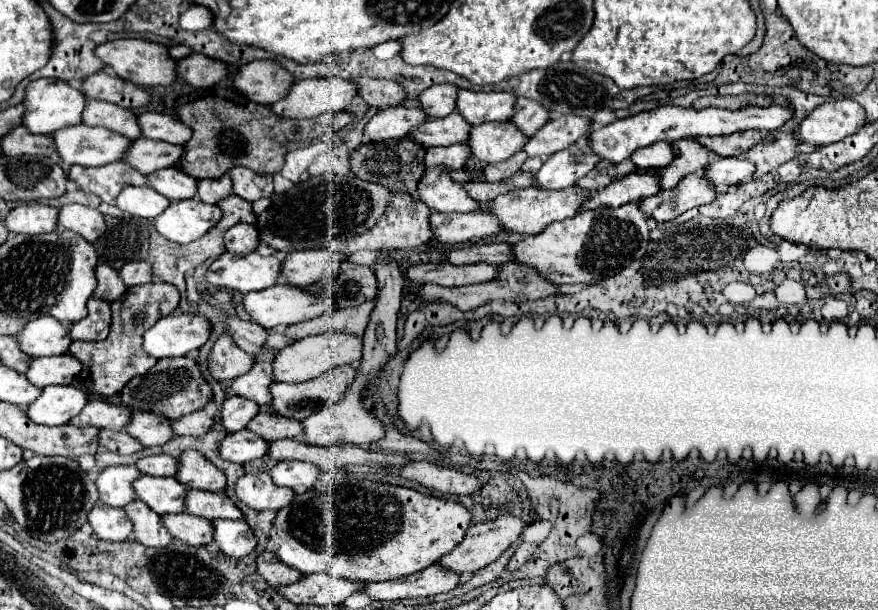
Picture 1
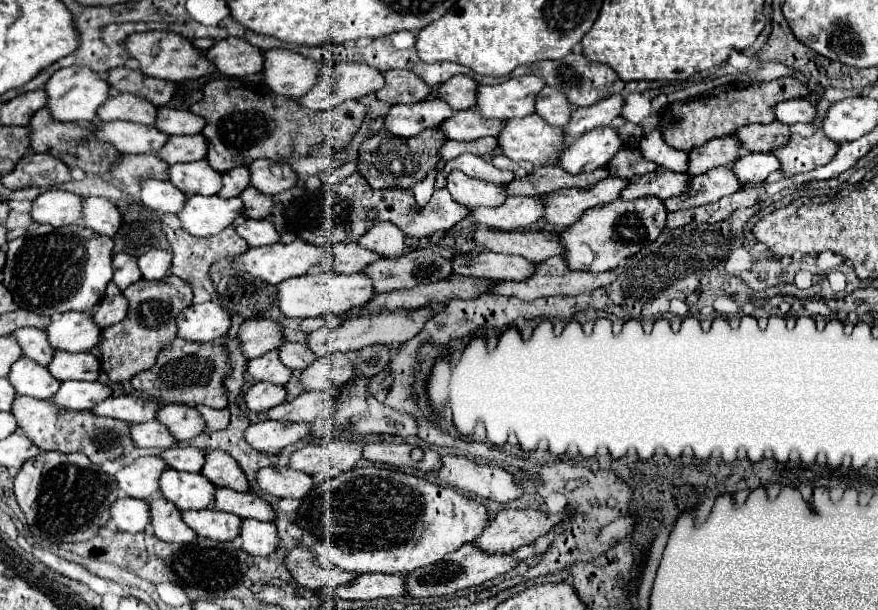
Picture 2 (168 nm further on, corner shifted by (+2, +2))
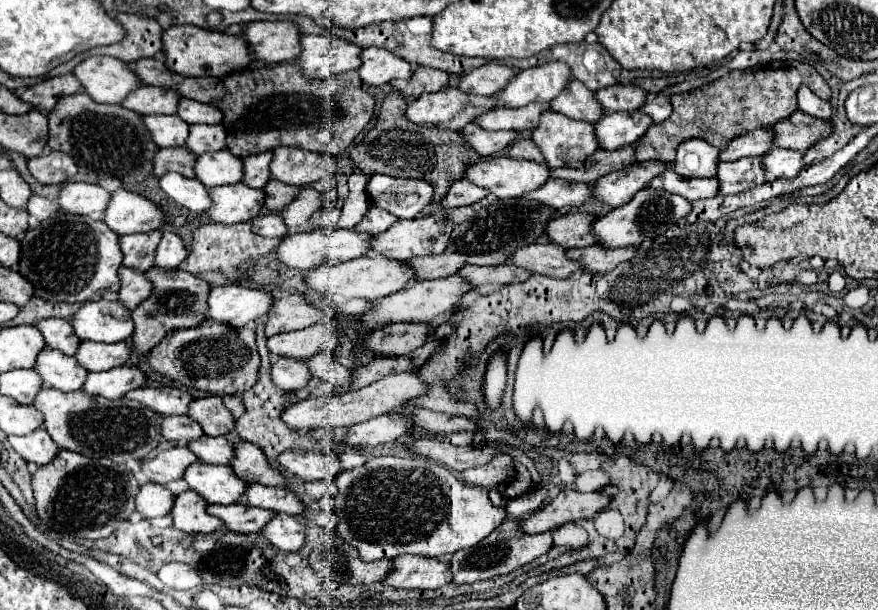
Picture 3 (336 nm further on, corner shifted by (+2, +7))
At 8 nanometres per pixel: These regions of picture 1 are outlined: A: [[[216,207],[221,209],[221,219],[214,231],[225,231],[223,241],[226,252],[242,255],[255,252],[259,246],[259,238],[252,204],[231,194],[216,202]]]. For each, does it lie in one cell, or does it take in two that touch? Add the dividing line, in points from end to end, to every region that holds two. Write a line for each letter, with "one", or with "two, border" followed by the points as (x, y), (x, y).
A: two, border (254, 224), (237, 222), (225, 231)

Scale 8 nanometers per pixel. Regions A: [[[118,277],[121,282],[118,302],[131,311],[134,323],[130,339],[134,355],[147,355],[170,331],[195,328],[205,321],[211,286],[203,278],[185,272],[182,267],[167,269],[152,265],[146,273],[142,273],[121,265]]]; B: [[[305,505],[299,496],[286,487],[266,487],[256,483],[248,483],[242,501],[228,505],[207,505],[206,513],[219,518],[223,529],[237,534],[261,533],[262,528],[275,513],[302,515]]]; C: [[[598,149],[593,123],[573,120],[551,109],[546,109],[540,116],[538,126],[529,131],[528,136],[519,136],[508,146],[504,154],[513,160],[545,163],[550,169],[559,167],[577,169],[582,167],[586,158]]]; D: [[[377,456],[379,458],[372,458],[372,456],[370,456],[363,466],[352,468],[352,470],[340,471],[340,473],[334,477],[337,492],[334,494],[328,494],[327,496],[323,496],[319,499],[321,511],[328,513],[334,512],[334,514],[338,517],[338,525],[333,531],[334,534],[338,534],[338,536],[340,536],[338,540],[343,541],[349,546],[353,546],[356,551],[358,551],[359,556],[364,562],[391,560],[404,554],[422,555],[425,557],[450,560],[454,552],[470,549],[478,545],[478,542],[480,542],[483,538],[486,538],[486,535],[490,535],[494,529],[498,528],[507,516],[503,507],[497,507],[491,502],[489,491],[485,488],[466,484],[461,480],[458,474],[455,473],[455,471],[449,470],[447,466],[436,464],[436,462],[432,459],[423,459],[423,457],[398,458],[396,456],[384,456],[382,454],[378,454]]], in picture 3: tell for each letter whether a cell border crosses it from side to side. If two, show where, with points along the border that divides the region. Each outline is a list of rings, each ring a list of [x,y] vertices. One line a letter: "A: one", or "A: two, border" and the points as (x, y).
A: two, border (145, 273), (144, 276), (150, 282), (150, 293), (131, 311)
B: two, border (241, 501), (248, 505), (270, 509), (274, 513)
C: two, border (528, 136), (540, 151), (545, 162)
D: one

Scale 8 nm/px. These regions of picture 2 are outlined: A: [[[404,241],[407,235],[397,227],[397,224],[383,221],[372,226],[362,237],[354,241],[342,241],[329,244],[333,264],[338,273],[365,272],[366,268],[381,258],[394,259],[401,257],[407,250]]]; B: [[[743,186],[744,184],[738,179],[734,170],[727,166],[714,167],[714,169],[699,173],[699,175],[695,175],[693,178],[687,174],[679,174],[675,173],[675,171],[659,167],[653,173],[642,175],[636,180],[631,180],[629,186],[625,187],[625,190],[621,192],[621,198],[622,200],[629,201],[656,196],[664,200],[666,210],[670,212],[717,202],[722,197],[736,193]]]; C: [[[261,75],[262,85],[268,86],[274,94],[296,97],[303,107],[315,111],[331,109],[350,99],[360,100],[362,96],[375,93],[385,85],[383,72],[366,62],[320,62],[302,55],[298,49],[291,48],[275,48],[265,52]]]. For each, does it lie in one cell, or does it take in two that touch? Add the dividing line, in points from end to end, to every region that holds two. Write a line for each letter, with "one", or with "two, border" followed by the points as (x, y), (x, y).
A: two, border (356, 242), (364, 247), (375, 250), (382, 257)
B: two, border (691, 178), (689, 187), (684, 193), (664, 200)
C: two, border (336, 63), (317, 81), (298, 98)

